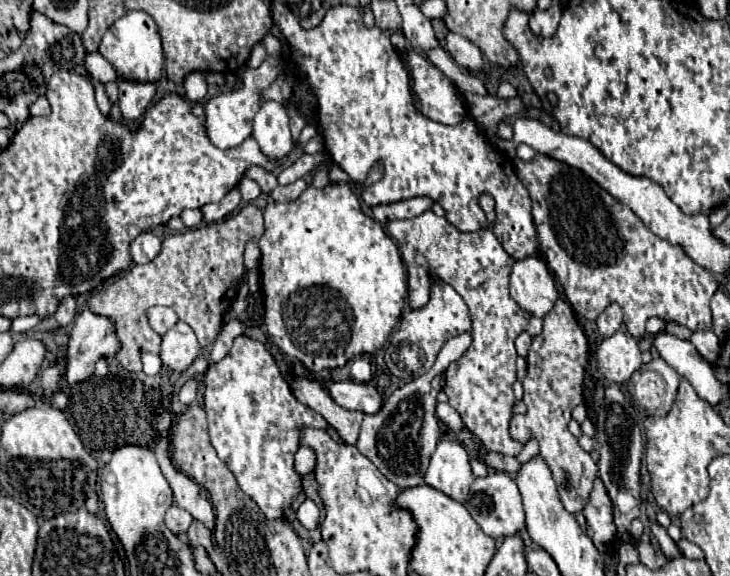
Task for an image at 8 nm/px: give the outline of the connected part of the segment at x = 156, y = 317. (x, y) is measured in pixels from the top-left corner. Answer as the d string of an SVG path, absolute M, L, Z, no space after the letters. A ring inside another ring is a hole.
M151 306L147 310L147 320L149 320L149 326L159 336L163 336L179 318L177 318L177 314L169 306Z

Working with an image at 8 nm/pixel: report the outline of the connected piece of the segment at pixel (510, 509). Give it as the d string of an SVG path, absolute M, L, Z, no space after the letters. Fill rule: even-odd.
M489 470L485 478L477 478L471 484L469 498L465 502L465 508L473 516L473 520L481 526L481 530L491 538L505 538L511 534L517 534L521 528L525 528L525 512L521 504L521 494L515 484L505 472Z

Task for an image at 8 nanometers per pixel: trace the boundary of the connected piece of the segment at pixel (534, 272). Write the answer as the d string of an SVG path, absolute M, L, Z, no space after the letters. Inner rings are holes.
M543 258L517 260L511 270L511 298L529 314L543 318L559 298L551 270Z

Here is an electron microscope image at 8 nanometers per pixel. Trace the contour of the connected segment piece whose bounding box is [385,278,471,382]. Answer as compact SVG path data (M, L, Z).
M435 278L431 282L429 302L419 310L411 310L411 312L403 314L401 324L397 326L397 330L393 330L389 346L385 350L387 368L391 370L393 376L401 378L403 382L409 382L409 380L425 374L433 366L441 346L449 338L459 336L465 330L471 330L471 316L469 316L467 304L447 282Z

